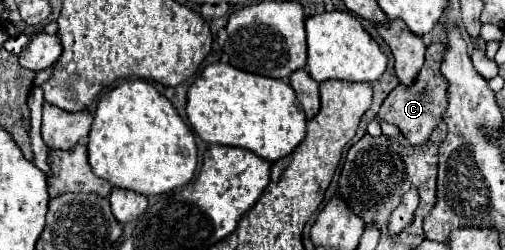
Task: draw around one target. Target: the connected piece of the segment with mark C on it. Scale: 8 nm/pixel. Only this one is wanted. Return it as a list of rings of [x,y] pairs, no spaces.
[[[433,43],[431,47],[427,47],[427,53],[425,53],[425,65],[421,67],[415,83],[411,87],[403,87],[403,85],[397,85],[389,95],[387,99],[383,101],[381,109],[379,109],[379,115],[395,125],[407,139],[411,145],[423,145],[427,141],[427,137],[431,135],[431,131],[435,129],[435,125],[439,125],[439,121],[443,119],[443,113],[447,109],[447,81],[443,79],[439,67],[441,67],[441,61],[443,61],[443,49],[445,45],[441,43]]]

